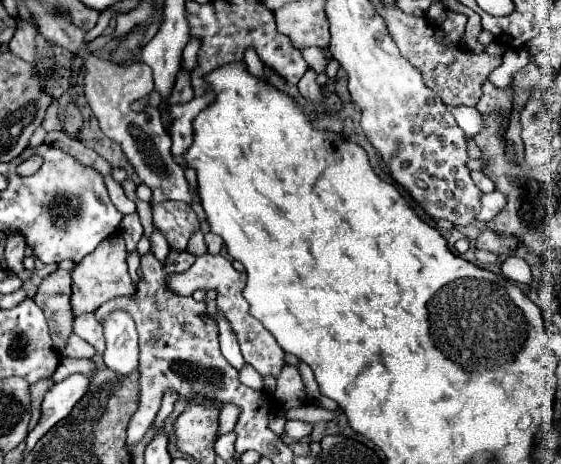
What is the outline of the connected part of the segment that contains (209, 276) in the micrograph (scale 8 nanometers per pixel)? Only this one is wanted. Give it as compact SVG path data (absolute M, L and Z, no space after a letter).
M208 253L202 255L202 257L196 257L196 263L188 271L184 271L184 273L170 273L166 277L166 287L172 293L178 293L178 295L191 296L199 289L202 289L202 291L216 291L218 311L230 323L246 363L252 365L262 377L268 377L268 375L270 377L278 377L280 369L286 365L286 361L284 361L286 353L280 349L280 345L276 343L272 333L268 333L268 329L256 317L250 315L248 301L242 295L244 285L246 285L246 273L238 273L226 257L222 257L222 255L208 255Z

